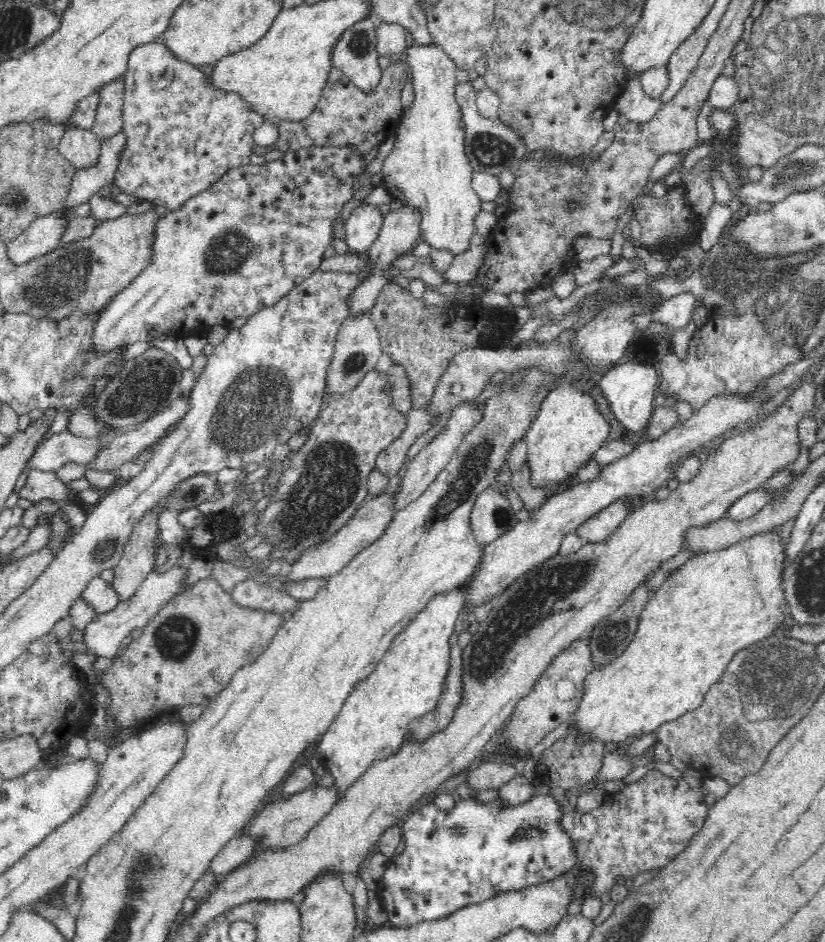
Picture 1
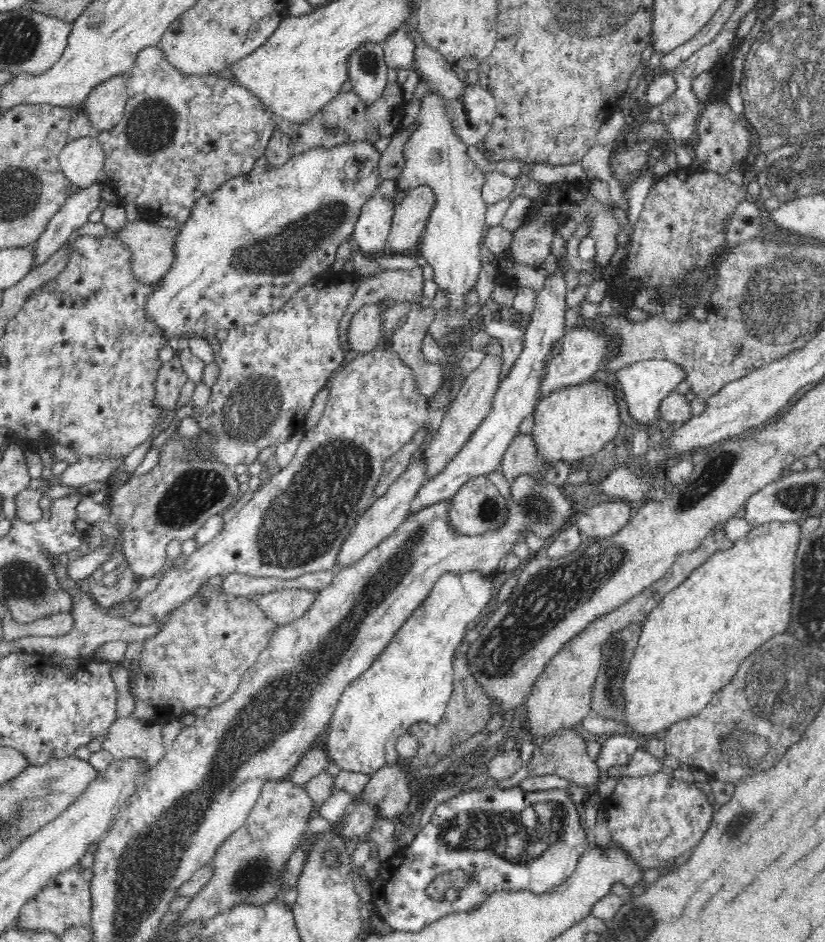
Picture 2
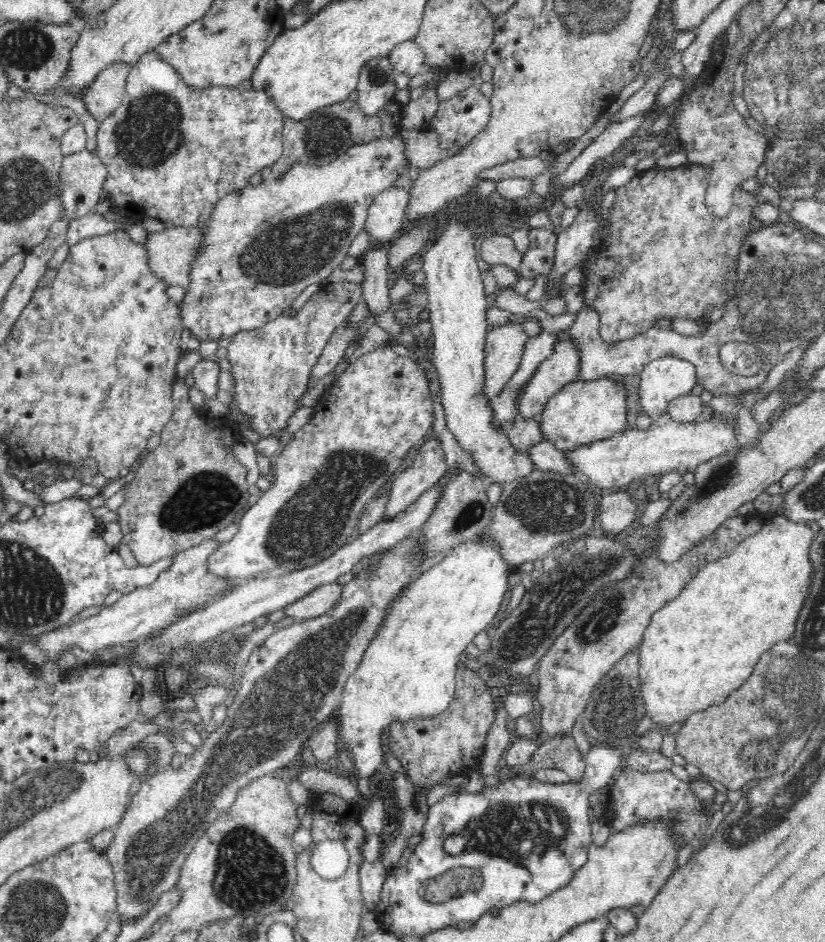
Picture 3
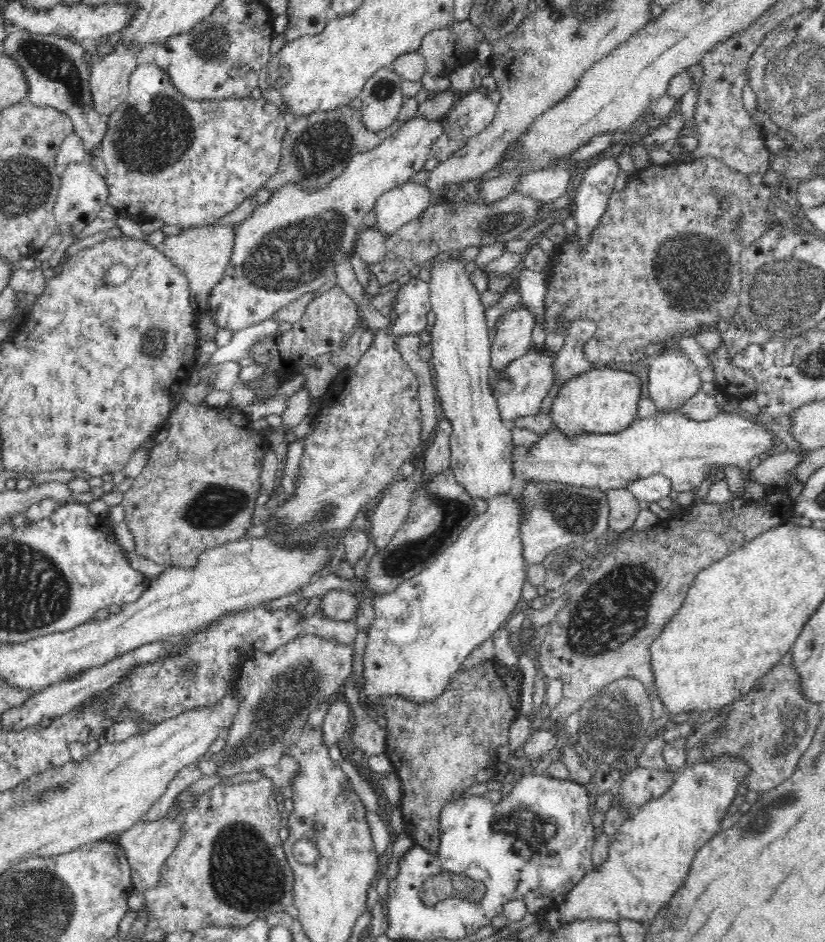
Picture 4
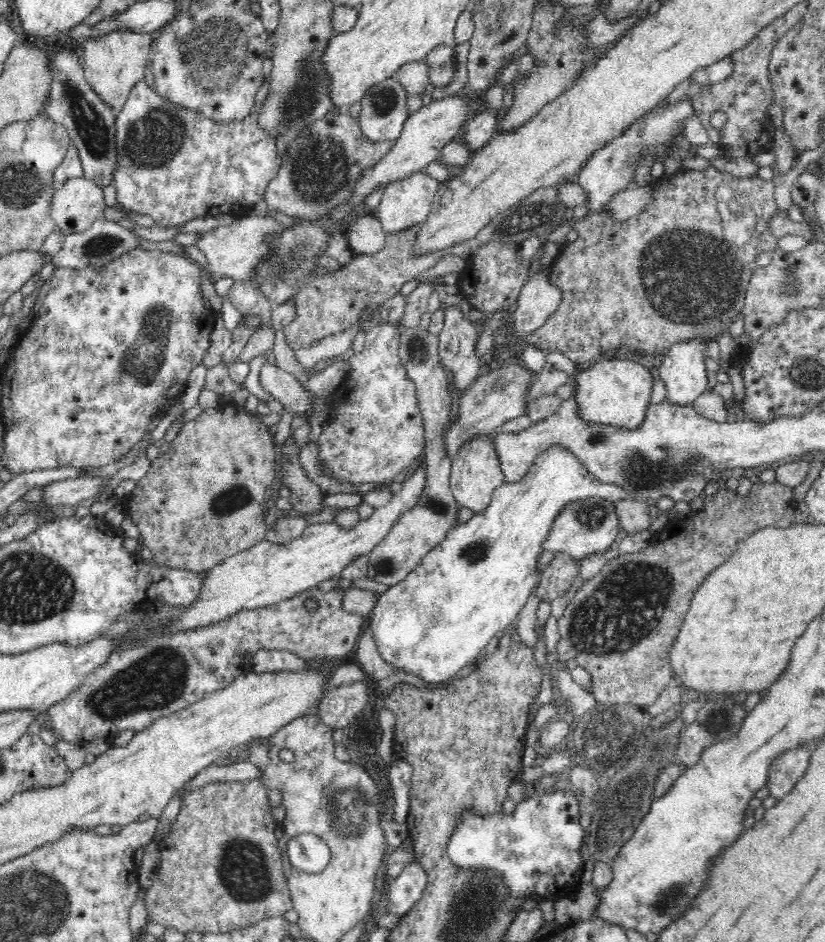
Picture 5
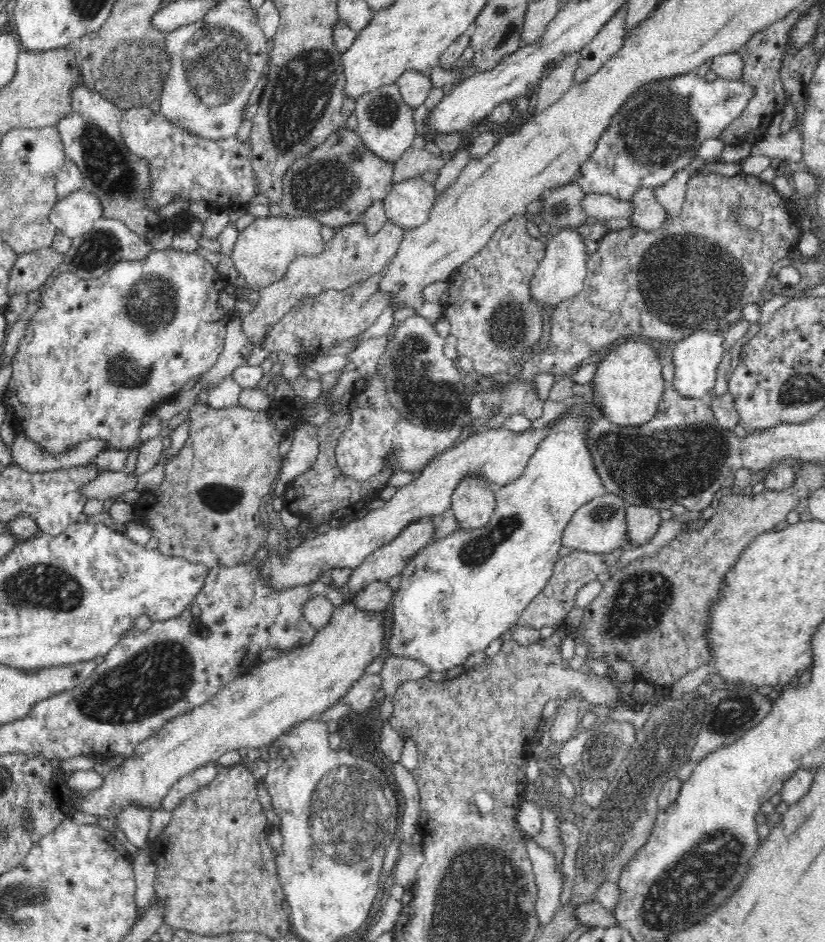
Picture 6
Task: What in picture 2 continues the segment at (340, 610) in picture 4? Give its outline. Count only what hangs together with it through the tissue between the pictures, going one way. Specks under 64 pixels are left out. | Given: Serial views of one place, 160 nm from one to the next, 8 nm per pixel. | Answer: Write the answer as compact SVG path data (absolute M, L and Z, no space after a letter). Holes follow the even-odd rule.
M295 588L273 590L266 594L254 594L250 599L259 606L264 614L276 625L286 625L298 619L302 614L306 614L306 609L312 604L317 592L307 590L296 590Z

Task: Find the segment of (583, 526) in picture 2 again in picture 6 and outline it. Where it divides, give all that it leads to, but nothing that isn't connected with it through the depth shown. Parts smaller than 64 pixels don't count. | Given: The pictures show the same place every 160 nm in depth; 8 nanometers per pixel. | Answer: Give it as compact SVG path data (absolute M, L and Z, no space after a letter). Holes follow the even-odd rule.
M626 505L627 538L630 545L646 545L655 536L662 518L660 510L648 506Z

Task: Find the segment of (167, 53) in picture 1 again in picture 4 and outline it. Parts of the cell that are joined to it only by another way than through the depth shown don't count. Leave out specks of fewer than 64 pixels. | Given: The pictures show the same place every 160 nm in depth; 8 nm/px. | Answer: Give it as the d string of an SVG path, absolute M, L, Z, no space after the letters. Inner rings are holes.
M138 64L129 80L129 96L121 102L117 109L106 117L107 126L104 131L104 138L100 142L99 156L106 165L106 182L109 188L107 204L119 210L127 216L148 216L153 222L160 220L165 224L180 226L180 228L191 227L212 227L222 216L234 212L238 205L250 196L256 195L256 192L264 186L265 182L272 176L280 166L281 147L286 134L286 121L284 121L284 112L280 106L262 96L261 98L252 98L251 95L244 97L228 96L218 99L192 99L178 87L173 84L171 75L167 74L163 68L152 64Z

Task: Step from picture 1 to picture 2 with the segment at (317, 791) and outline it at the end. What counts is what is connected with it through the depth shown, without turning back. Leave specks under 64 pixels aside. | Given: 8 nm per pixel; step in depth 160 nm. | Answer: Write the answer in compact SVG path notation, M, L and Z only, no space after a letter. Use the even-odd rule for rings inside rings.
M288 779L266 782L244 824L226 838L212 858L214 876L202 890L191 897L187 907L178 913L175 919L177 925L184 926L184 922L194 922L196 918L203 922L237 904L260 904L280 898L280 867L298 850L298 844L309 833L308 822L314 810L318 810L314 799L303 787L296 786Z

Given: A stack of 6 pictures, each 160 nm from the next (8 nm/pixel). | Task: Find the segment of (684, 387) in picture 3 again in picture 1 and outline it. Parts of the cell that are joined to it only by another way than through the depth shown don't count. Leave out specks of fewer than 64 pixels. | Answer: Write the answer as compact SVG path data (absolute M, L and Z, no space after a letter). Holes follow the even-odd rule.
M629 361L608 370L598 380L598 392L608 402L608 408L614 420L618 420L626 430L635 432L643 430L648 424L650 415L653 414L655 408L653 400L657 393L656 386L659 384L659 379L659 372L653 366Z

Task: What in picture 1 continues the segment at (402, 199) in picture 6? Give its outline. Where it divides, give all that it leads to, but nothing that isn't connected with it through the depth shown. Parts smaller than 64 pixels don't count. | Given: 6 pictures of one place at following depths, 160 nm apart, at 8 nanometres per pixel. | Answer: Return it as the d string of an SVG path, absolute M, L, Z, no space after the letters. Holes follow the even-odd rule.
M367 202L353 211L344 220L344 240L350 253L357 254L367 251L376 240L383 221L381 207Z

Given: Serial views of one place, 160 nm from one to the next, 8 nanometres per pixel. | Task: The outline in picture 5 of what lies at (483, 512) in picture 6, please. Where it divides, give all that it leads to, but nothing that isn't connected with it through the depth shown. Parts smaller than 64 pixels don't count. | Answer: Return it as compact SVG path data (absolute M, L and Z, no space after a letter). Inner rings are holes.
M478 433L466 439L458 448L458 456L452 459L449 482L456 501L461 508L470 508L480 514L488 508L492 494L505 483L505 476L500 466L500 457L496 451L496 441L492 433Z

